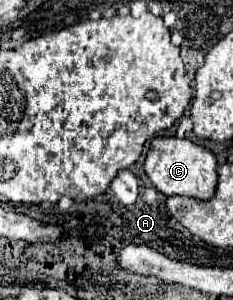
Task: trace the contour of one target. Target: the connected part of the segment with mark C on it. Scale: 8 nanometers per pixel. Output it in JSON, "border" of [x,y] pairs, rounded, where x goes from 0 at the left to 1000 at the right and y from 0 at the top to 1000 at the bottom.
{"border":[[[674,453],[648,467],[639,507],[622,520],[622,580],[657,620],[708,647],[794,647],[854,667],[897,667],[923,647],[931,620],[931,527],[897,493],[871,493],[803,460],[760,453]]]}

